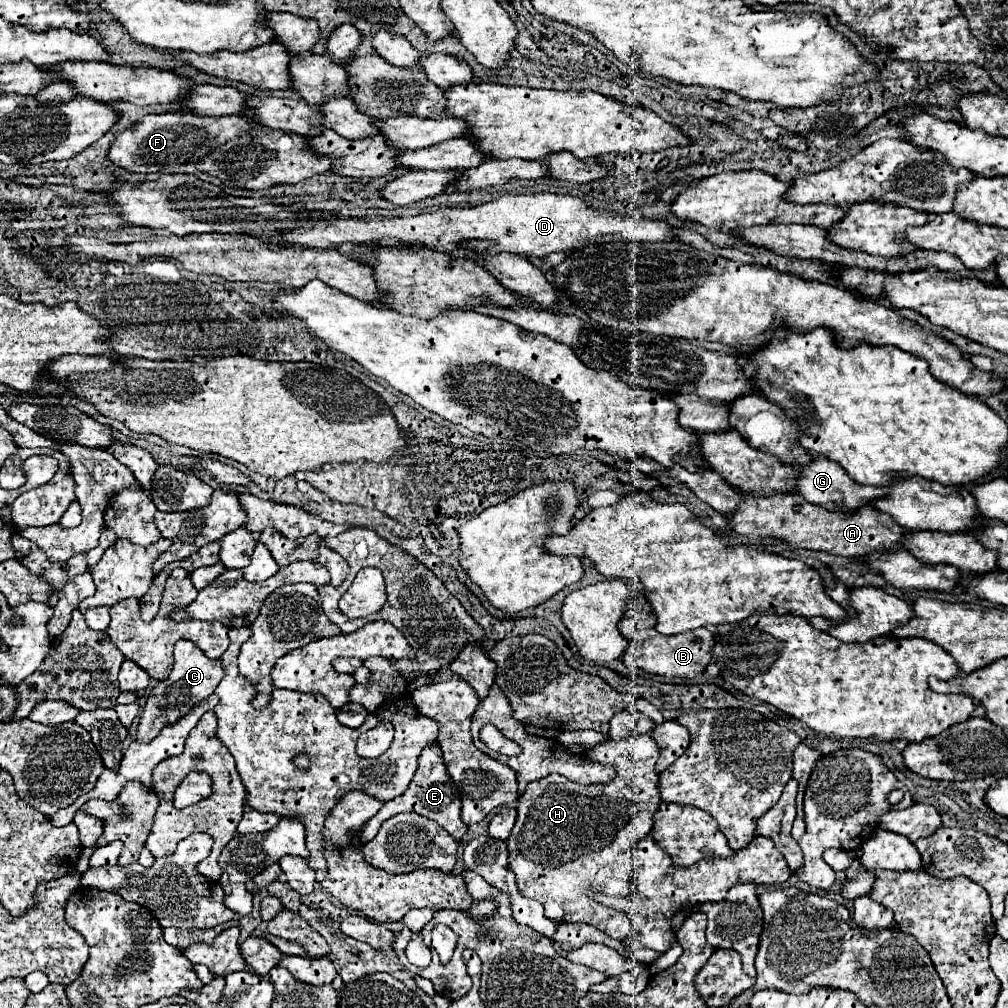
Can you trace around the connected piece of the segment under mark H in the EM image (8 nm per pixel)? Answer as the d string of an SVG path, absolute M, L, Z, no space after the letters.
M633 735L619 741L605 739L587 751L587 759L595 763L611 765L615 769L613 781L601 785L579 785L563 775L551 773L547 777L531 781L525 793L519 797L517 823L513 827L511 837L507 839L509 869L517 877L519 893L523 897L531 897L539 901L545 907L545 913L547 917L551 917L551 921L589 923L617 941L627 941L629 937L635 935L629 917L595 903L585 893L589 887L595 887L611 897L627 897L633 893L633 885L631 885L633 843L651 831L653 815L661 805L659 775L655 771L657 757L659 757L659 747L649 735Z

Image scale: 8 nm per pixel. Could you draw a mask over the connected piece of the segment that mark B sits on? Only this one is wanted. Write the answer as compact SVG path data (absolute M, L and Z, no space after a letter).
M639 613L637 619L637 631L633 635L633 639L629 641L623 661L627 663L627 667L637 669L641 667L647 673L655 673L655 675L667 675L667 677L695 677L699 673L705 671L705 667L713 661L713 645L715 645L715 635L707 629L695 629L691 633L681 633L681 635L661 635L655 629L657 617L653 613Z

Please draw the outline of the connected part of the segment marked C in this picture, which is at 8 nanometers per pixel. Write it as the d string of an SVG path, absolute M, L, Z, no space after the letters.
M181 639L175 645L175 663L173 663L169 677L159 681L147 697L147 703L145 703L145 709L139 719L139 727L137 727L137 741L151 743L161 733L163 727L177 723L201 699L209 697L215 691L215 685L219 685L221 677L223 677L223 669L221 669L219 659L209 659L193 641Z

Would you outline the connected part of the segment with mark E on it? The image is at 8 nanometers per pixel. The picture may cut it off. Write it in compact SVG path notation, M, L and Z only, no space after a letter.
M431 745L431 747L423 749L421 757L419 757L419 767L417 767L417 771L415 771L415 779L411 781L407 793L395 797L393 801L387 801L387 803L379 809L379 813L363 827L361 837L363 837L365 843L371 841L371 839L377 835L381 823L387 821L389 817L397 815L397 813L419 813L419 815L423 815L423 817L427 817L427 819L439 823L453 839L459 841L459 839L465 835L465 831L467 831L467 825L461 821L459 811L461 811L461 797L459 797L459 791L455 789L455 783L451 781L447 769L445 769L445 763L443 763L443 759L441 759L441 749L439 749L439 745Z

